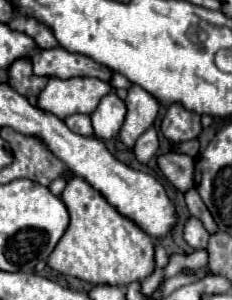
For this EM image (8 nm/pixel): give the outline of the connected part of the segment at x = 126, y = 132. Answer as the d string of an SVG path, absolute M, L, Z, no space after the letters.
M133 84L133 88L129 88L129 96L127 96L127 116L125 116L125 122L123 122L123 128L119 132L119 140L133 148L137 138L153 126L155 118L157 118L157 110L159 110L159 104L157 100L145 92L141 86Z

